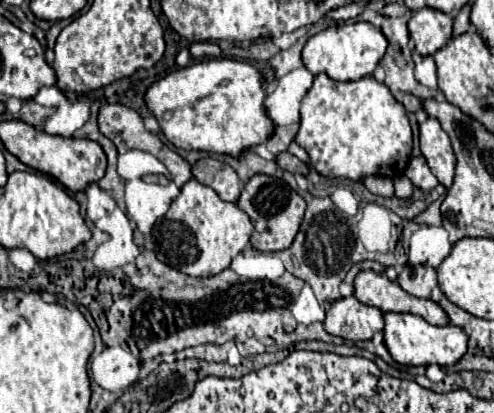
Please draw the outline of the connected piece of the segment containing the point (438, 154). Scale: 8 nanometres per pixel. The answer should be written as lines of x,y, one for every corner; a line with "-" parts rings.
426,117
426,121
420,123
420,151
428,161
428,167
438,177
438,181
450,189
454,179
454,165
456,157
450,145
448,135
440,127
438,119

